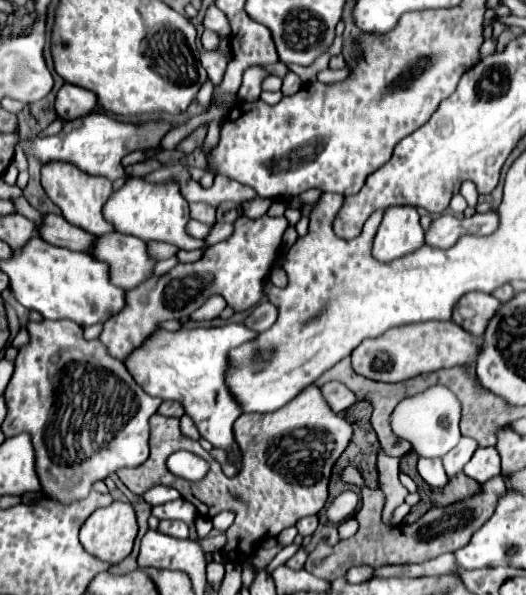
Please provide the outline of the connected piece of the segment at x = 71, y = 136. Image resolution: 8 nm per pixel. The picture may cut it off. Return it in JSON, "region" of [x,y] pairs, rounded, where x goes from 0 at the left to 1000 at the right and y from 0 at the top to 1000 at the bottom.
{"region":[[[173,188],[158,198],[124,205],[120,218],[105,229],[63,229],[40,239],[44,255],[51,262],[63,262],[74,269],[74,276],[93,276],[93,272],[131,272],[143,276],[150,286],[173,292],[173,296],[200,296],[207,303],[222,303],[238,296],[238,286],[230,279],[230,266],[253,252],[276,252],[302,245],[306,232],[317,225],[321,212],[302,208],[302,205],[283,205],[276,212],[253,212],[253,208],[234,208],[215,202],[211,195],[196,188]]]}

